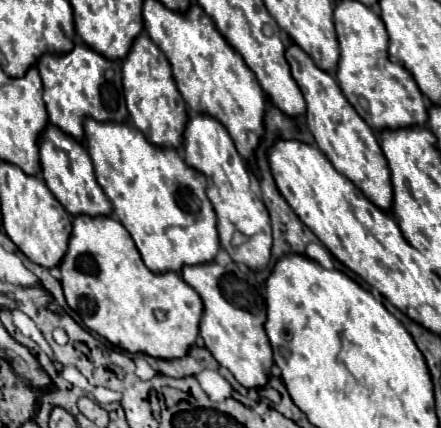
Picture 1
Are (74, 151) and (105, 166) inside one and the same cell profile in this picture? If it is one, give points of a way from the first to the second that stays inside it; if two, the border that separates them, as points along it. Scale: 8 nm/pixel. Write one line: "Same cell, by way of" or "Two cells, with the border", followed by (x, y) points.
Two cells, with the border (84, 142), (86, 150), (92, 159), (96, 178), (102, 190), (104, 190), (104, 194), (112, 202), (112, 216)

